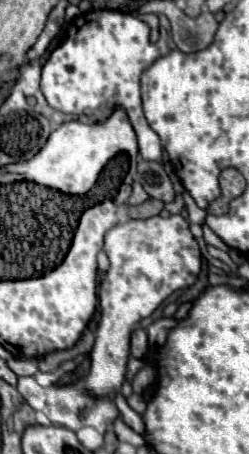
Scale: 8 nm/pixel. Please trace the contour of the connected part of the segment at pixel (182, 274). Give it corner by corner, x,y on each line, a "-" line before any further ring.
156,215
150,219
130,219
126,223
114,225
104,237
104,251
110,259
110,269
106,271
106,277
102,279
100,291
98,291
102,311
100,311
100,323
96,329
96,341
92,347
92,367
90,367
88,381
84,385
84,389
90,395
98,395
98,397
120,391
120,385
124,383
126,363
130,357
130,335
134,327
142,319
150,317
168,295
172,295
178,289
190,287
200,273
198,243
188,229
188,221
184,221
180,215
170,215
168,219

